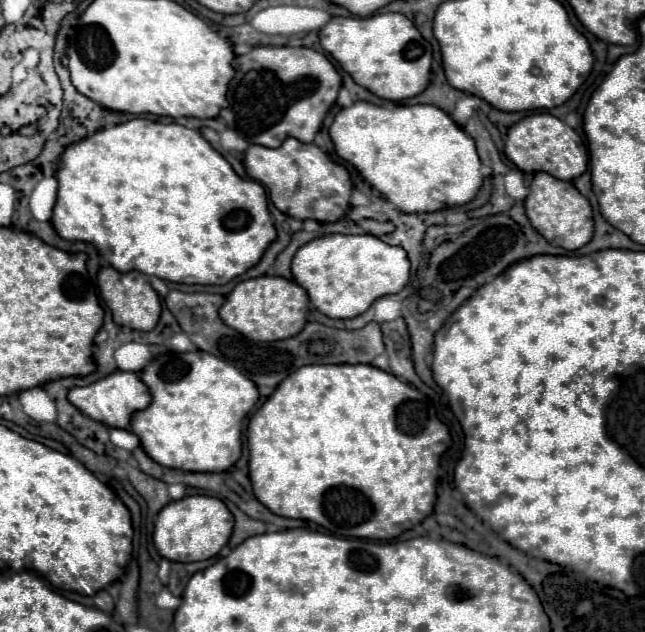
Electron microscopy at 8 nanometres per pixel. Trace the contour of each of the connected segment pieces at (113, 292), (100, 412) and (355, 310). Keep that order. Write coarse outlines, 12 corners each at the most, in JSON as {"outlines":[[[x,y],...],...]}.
{"outlines":[[[102,267],[114,323],[154,329],[160,299],[140,271]],[[114,371],[68,399],[90,419],[128,427],[150,405],[138,373]],[[322,235],[292,277],[332,319],[362,315],[410,279],[402,247]]]}

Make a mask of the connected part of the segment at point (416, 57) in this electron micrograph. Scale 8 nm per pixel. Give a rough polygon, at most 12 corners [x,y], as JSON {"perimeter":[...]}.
{"perimeter":[[402,13],[320,29],[352,79],[382,99],[422,93],[430,43]]}

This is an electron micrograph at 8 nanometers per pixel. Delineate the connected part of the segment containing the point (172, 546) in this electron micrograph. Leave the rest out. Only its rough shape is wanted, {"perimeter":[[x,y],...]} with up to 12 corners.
{"perimeter":[[192,495],[158,513],[152,541],[170,561],[204,561],[228,543],[234,517]]}

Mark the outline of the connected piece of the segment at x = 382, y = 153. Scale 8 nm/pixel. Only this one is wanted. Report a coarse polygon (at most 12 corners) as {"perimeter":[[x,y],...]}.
{"perimeter":[[434,105],[338,111],[330,139],[406,213],[466,205],[474,139]]}

